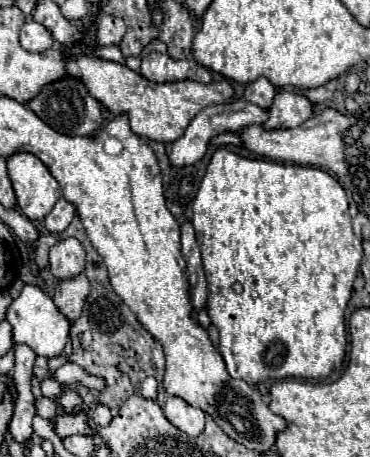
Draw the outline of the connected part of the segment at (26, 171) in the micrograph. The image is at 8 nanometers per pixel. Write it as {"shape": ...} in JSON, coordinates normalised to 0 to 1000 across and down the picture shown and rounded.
{"shape":[[[86,335],[22,344],[22,379],[54,462],[76,479],[119,479],[162,435],[162,405],[130,365]]]}

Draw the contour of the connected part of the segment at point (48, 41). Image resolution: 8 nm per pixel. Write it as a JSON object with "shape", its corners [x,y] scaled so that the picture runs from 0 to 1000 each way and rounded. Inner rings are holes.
{"shape":[[[76,42],[59,55],[59,63],[54,63],[54,94],[59,94],[59,103],[70,112],[124,112],[124,107],[146,103],[141,72],[119,55],[108,55],[108,50],[86,46],[86,42]]]}

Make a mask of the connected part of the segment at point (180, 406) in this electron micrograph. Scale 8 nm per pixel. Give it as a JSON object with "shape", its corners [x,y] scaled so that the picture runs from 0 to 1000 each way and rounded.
{"shape":[[[454,869],[449,886],[443,886],[443,908],[470,934],[492,939],[514,956],[530,956],[551,943],[557,904],[546,895],[530,895],[519,886],[508,886],[486,869]]]}

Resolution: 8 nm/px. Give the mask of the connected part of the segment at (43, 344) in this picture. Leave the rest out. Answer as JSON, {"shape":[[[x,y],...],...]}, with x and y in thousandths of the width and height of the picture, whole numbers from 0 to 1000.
{"shape":[[[65,624],[49,654],[32,659],[32,667],[16,681],[16,698],[27,702],[38,720],[38,751],[70,751],[97,777],[114,777],[124,786],[141,786],[168,772],[189,742],[189,716],[195,707],[162,685],[162,676],[146,667],[141,650],[119,641],[103,624]]]}

